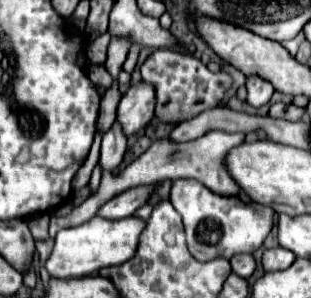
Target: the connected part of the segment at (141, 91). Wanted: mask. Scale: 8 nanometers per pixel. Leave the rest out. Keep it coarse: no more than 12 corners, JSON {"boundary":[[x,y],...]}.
{"boundary":[[130,84],[118,104],[126,134],[154,118],[154,88]]}

